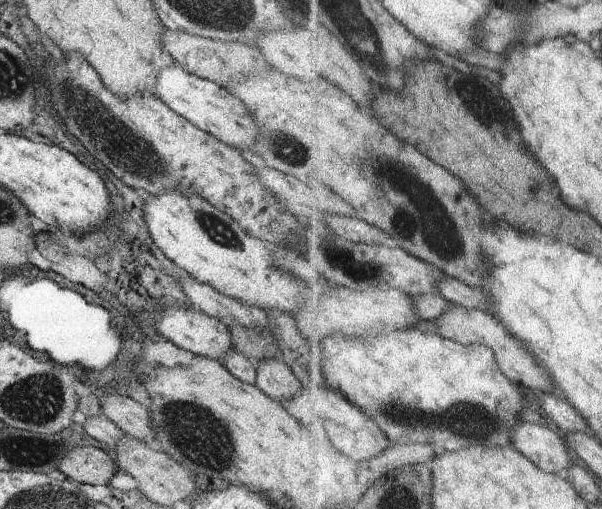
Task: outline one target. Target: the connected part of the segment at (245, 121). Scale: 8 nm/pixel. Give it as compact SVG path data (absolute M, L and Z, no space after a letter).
M177 63L162 69L155 88L155 94L173 112L186 118L197 128L208 132L227 145L232 145L237 149L248 148L253 151L252 147L255 146L260 136L260 128L251 115L247 116L246 104L236 94L226 91L211 81L200 79Z

